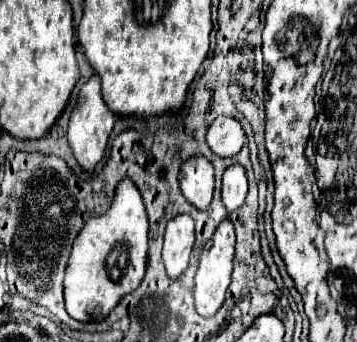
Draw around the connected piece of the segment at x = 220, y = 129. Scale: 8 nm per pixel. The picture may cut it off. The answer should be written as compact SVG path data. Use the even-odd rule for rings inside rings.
M218 116L210 124L206 140L208 140L210 150L216 156L226 158L226 156L234 156L234 154L238 154L242 150L244 142L246 142L246 134L244 134L242 124L236 118Z

